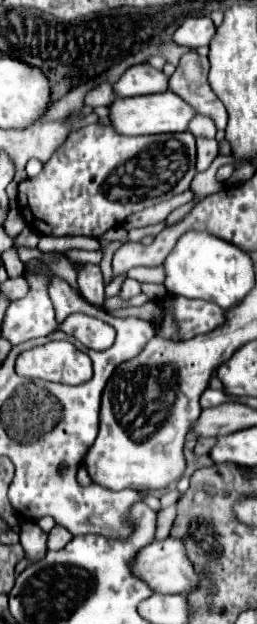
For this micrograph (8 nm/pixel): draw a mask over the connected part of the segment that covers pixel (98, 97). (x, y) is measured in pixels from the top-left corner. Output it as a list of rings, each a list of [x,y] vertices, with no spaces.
[[[100,84],[96,90],[90,90],[90,94],[86,96],[86,104],[92,106],[92,108],[98,108],[98,106],[110,106],[114,102],[114,92],[112,92],[112,86],[108,84]]]

